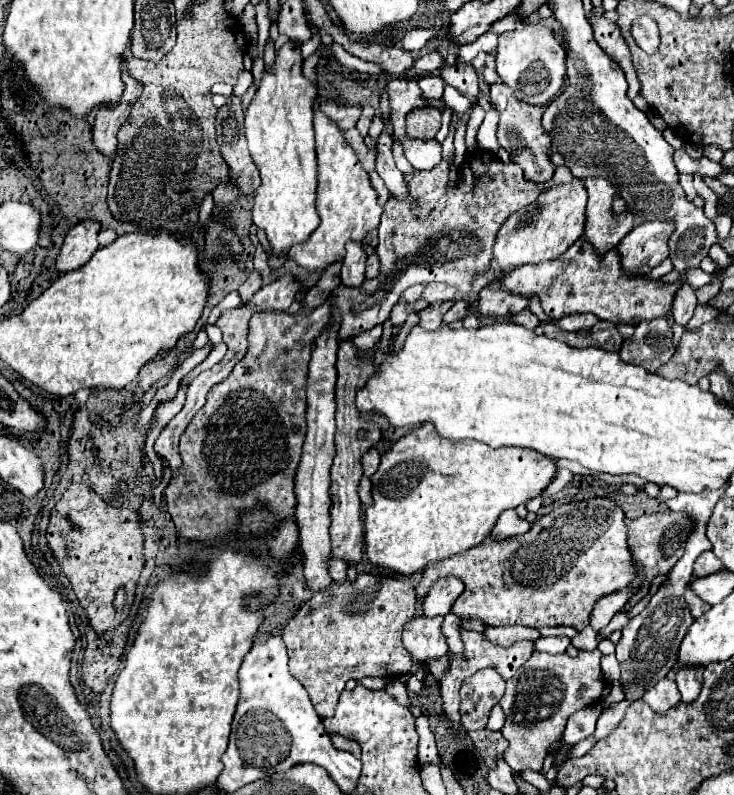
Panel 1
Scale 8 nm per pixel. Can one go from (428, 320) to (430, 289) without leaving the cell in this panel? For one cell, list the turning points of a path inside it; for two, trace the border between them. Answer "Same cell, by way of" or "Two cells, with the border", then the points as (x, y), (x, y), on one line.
Two cells, with the border (430, 305), (435, 304), (435, 302), (455, 300)

